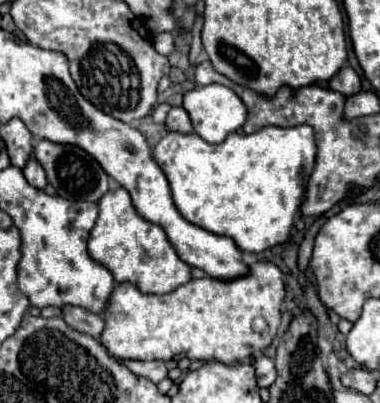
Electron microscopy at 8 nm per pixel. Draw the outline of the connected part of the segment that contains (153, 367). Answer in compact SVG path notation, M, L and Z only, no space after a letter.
M120 360L132 374L136 376L144 376L148 380L152 380L154 384L158 384L160 380L166 378L168 368L162 360L150 360L150 362L140 362L140 360Z

